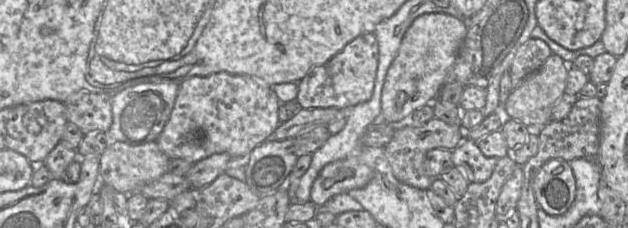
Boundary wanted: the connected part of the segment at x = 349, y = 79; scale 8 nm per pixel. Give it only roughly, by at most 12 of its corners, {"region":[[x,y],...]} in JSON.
{"region":[[374,33],[299,82],[302,108],[345,108],[373,94]]}

